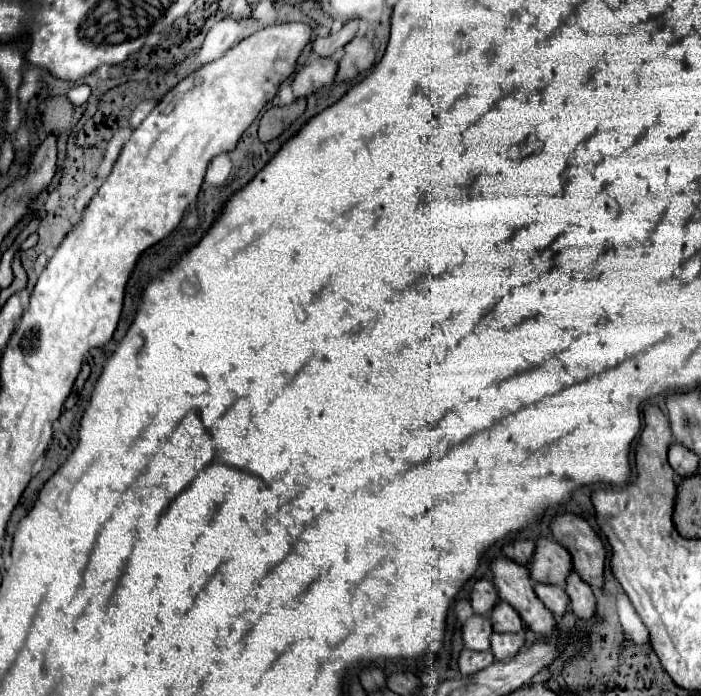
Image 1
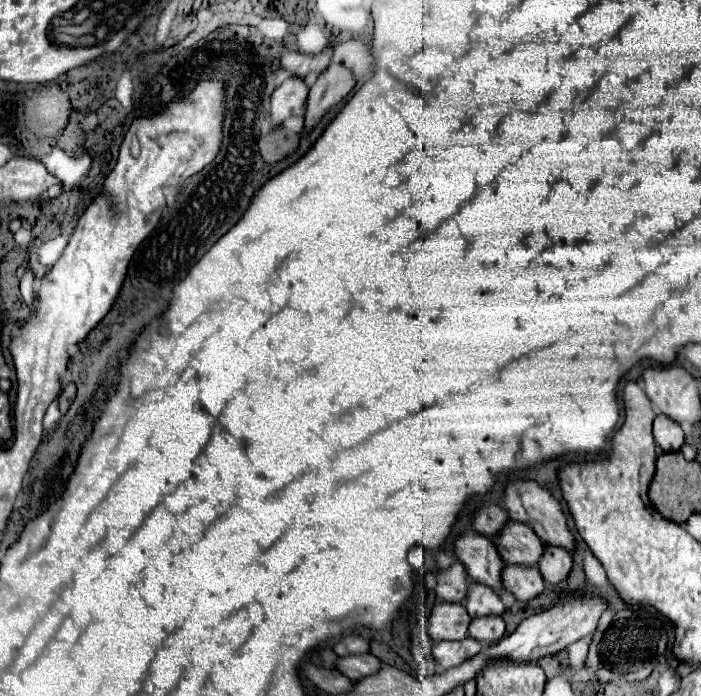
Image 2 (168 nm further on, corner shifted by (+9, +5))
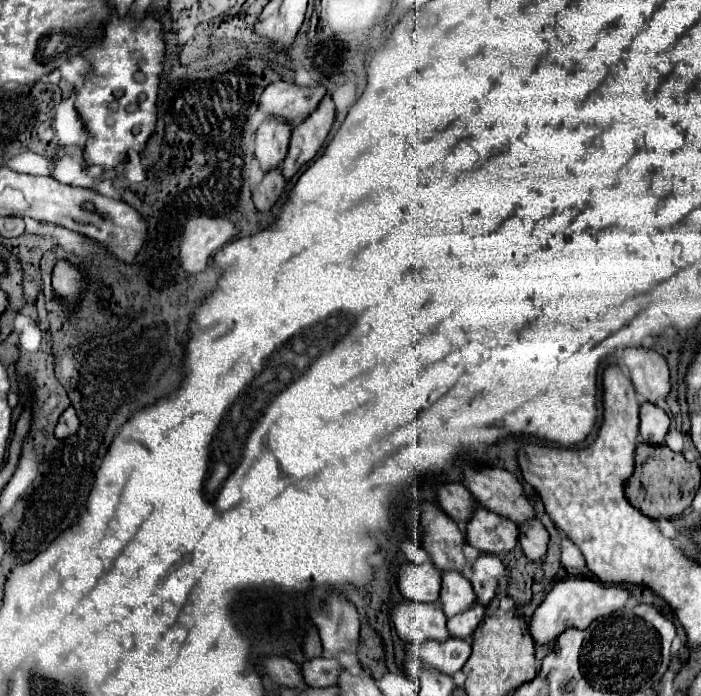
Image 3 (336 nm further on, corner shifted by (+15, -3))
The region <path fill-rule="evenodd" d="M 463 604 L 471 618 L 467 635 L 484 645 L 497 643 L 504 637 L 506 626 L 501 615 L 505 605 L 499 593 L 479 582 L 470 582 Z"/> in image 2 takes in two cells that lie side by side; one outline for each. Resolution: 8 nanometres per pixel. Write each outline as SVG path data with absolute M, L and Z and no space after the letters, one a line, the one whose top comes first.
M479 582L468 583L465 601L463 601L470 618L480 616L501 616L505 612L499 593Z
M496 615L472 618L467 635L479 640L484 645L497 643L504 637L506 631L504 623L501 616Z

